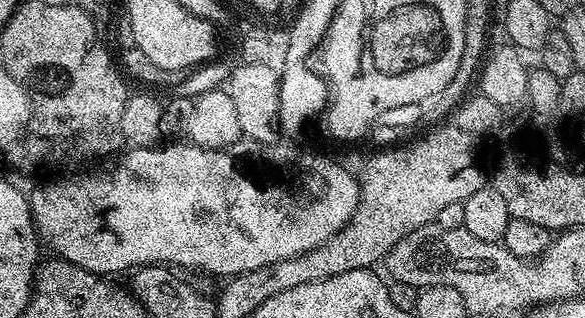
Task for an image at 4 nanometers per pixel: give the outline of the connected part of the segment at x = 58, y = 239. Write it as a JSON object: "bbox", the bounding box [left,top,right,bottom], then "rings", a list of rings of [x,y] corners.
{"bbox":[28,139,360,279],"rings":[[[248,139],[238,141],[230,149],[204,149],[188,143],[165,144],[161,143],[156,147],[130,148],[128,150],[130,153],[126,152],[120,158],[122,161],[110,173],[82,172],[80,175],[65,175],[62,176],[65,177],[62,181],[53,181],[50,185],[35,190],[34,193],[30,192],[28,194],[29,210],[33,213],[33,224],[37,226],[38,238],[46,246],[49,244],[57,252],[54,254],[60,260],[70,261],[72,265],[78,265],[89,273],[98,275],[113,275],[109,273],[121,273],[124,269],[133,271],[140,266],[182,265],[185,269],[202,269],[203,272],[210,273],[213,277],[228,279],[238,277],[240,273],[267,267],[268,264],[279,263],[280,260],[301,256],[305,252],[319,247],[349,224],[360,203],[358,178],[353,173],[349,174],[339,162],[332,161],[331,158],[324,157],[321,153],[308,153],[305,149],[292,149],[291,146],[284,145],[284,143],[264,145]]]}

